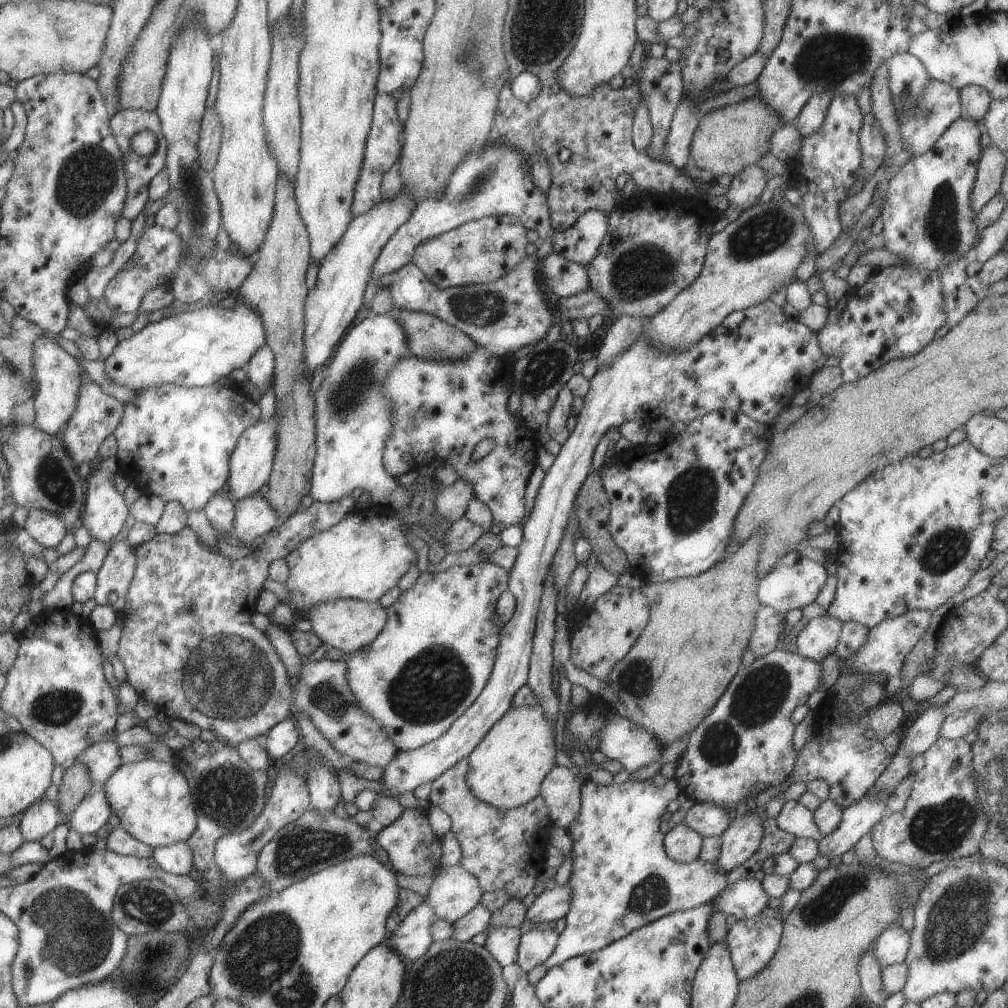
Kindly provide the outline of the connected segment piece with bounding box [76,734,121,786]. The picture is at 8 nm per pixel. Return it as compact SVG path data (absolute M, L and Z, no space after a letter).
M113 734L109 741L104 740L89 746L81 756L77 756L76 761L86 765L93 783L103 786L113 770L117 769L121 763L118 745L114 737Z

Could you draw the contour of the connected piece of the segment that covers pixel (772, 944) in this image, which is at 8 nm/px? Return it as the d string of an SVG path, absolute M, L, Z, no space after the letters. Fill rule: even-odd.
M752 917L749 919L737 919L727 932L726 948L739 983L758 974L769 963L769 960L778 950L782 936L782 922L773 918Z

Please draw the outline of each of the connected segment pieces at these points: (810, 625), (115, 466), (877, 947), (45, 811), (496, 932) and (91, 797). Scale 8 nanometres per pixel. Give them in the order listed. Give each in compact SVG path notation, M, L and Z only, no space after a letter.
M826 613L803 620L803 623L802 630L796 636L797 653L802 658L822 662L835 651L843 623Z
M114 457L98 459L90 474L84 479L85 503L83 506L82 525L88 530L92 540L107 543L120 532L125 531L124 522L128 516L128 506L125 506L122 494L113 487L114 473L120 471L118 459Z
M897 922L886 928L874 943L872 952L880 969L905 961L910 946L910 934Z
M45 797L39 798L21 813L17 825L23 841L39 841L59 824L58 808Z
M489 927L483 946L493 956L493 959L504 967L516 962L521 936L521 932L512 927Z
M103 790L85 796L68 817L67 827L80 836L93 834L106 823L111 812Z

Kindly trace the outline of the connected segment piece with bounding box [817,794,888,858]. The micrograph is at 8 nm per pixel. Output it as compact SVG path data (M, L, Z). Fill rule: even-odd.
M865 794L849 807L843 809L841 821L832 834L827 834L818 844L818 854L828 858L842 856L854 847L858 840L875 824L887 816L887 798L875 800Z

